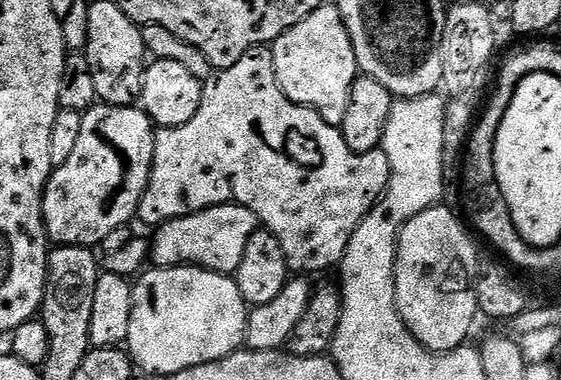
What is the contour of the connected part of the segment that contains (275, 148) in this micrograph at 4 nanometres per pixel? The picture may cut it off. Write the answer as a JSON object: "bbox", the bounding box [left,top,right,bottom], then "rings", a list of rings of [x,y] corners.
{"bbox":[136,46,391,272],"rings":[[[272,46],[252,47],[247,53],[243,53],[243,57],[239,57],[239,61],[235,61],[235,65],[217,71],[211,78],[204,80],[201,88],[199,113],[195,113],[195,117],[191,121],[187,121],[187,125],[163,127],[156,132],[155,157],[153,158],[151,177],[143,197],[139,201],[136,218],[138,220],[142,219],[150,229],[156,229],[172,219],[194,215],[203,209],[221,207],[224,203],[236,203],[239,207],[249,207],[251,213],[255,213],[258,224],[264,230],[270,231],[279,241],[279,245],[283,245],[283,253],[290,272],[325,271],[328,267],[336,268],[340,264],[341,258],[347,253],[347,245],[351,241],[355,229],[359,229],[363,217],[367,217],[369,210],[384,195],[385,190],[389,187],[390,177],[391,165],[387,161],[387,153],[384,149],[368,151],[362,155],[352,151],[338,128],[327,125],[327,121],[323,121],[323,117],[319,117],[317,111],[312,111],[310,107],[300,107],[298,103],[293,103],[286,97],[275,77]]]}

